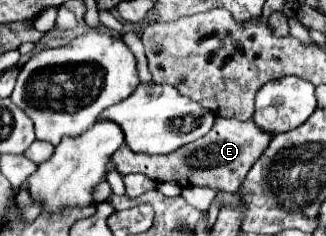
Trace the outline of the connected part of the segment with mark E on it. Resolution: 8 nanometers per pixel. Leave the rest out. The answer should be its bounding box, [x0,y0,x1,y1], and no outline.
[111,117,273,193]

